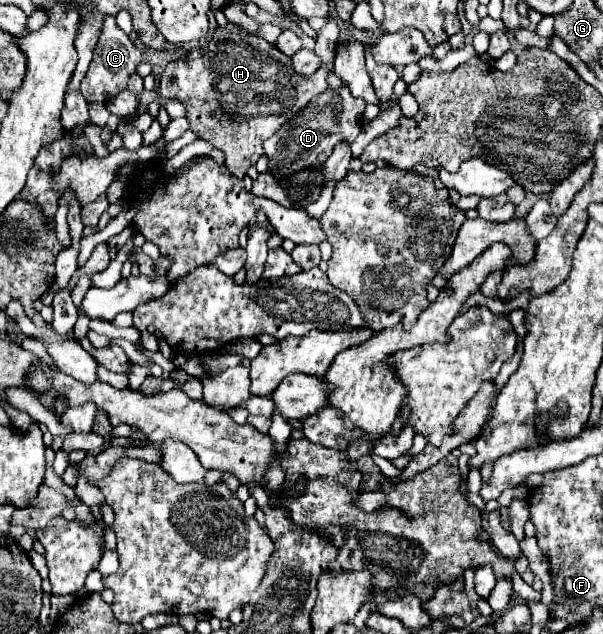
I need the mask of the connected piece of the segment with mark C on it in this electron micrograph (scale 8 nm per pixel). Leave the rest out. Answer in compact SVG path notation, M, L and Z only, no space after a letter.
M103 16L101 24L101 36L93 52L91 66L81 80L81 92L87 102L97 102L97 104L107 104L113 100L121 90L127 88L127 80L131 74L135 74L137 66L141 64L141 50L137 50L131 42L131 38L115 24L115 16Z

